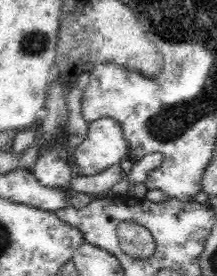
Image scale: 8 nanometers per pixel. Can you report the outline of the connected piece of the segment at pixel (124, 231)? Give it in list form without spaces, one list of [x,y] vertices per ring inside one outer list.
[[[125,221],[116,227],[120,249],[133,258],[147,258],[153,255],[156,243],[149,230],[135,221]]]

